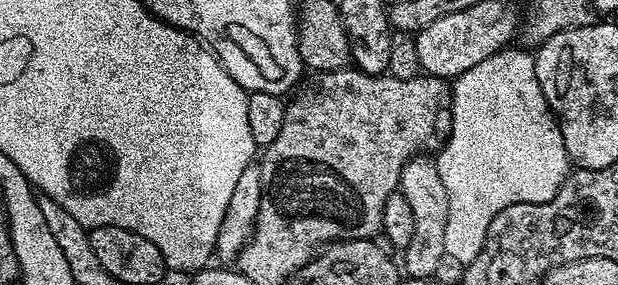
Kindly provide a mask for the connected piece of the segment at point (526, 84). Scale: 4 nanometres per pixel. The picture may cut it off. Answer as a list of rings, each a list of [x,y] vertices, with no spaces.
[[[526,49],[514,50],[497,51],[488,61],[480,61],[480,65],[468,69],[452,83],[450,130],[437,152],[436,162],[440,181],[444,181],[444,189],[448,189],[448,230],[444,233],[444,249],[459,265],[476,261],[488,225],[496,213],[508,209],[508,205],[548,201],[560,189],[572,167],[558,120],[540,89],[540,81],[536,81],[534,55]]]

